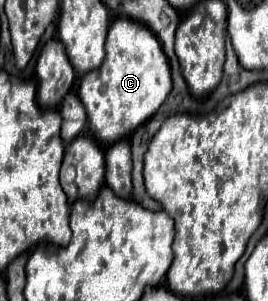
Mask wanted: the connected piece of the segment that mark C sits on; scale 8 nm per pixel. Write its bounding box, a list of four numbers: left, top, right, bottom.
[79,18,171,146]

